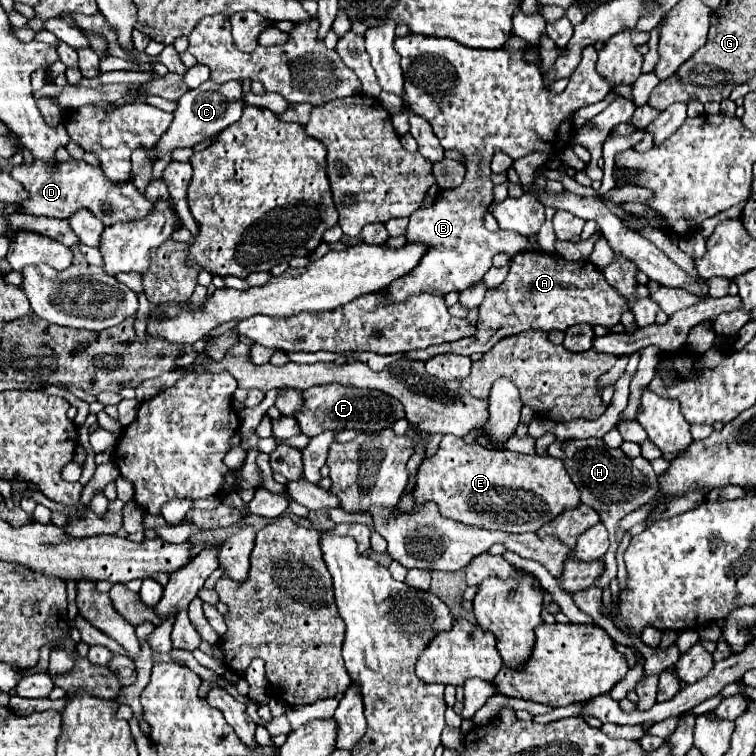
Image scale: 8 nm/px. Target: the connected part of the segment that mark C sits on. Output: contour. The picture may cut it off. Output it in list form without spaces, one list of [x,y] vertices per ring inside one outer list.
[[[206,80],[196,90],[188,90],[178,100],[178,110],[174,112],[172,126],[168,128],[168,132],[160,138],[160,142],[154,148],[156,156],[162,156],[174,148],[192,148],[204,138],[220,134],[224,128],[240,120],[242,110],[244,110],[244,100],[242,100],[242,86],[238,80],[232,80],[226,84],[216,84],[212,80]]]

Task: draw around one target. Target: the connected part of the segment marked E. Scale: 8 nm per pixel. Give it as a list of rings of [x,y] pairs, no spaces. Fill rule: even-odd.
[[[448,434],[442,438],[438,452],[422,462],[412,498],[416,504],[434,500],[444,518],[468,526],[522,534],[536,532],[562,514],[562,510],[578,506],[580,490],[570,480],[562,460],[508,450],[486,450],[480,444],[466,444],[462,438]]]

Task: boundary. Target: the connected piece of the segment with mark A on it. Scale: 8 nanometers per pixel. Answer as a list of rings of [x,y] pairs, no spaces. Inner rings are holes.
[[[522,252],[512,258],[506,280],[488,290],[484,302],[480,304],[476,334],[468,340],[456,340],[456,350],[452,352],[462,356],[472,356],[474,352],[484,354],[500,340],[524,330],[568,330],[570,326],[582,322],[592,326],[616,326],[620,322],[620,314],[628,310],[628,306],[626,300],[604,280],[602,272],[588,260],[568,262],[554,256],[558,254]]]

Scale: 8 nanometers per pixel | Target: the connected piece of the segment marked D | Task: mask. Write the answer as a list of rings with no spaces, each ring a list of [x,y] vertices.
[[[34,160],[32,164],[22,162],[20,166],[12,168],[12,176],[30,192],[28,200],[24,200],[24,204],[20,204],[18,210],[30,216],[66,218],[80,208],[88,208],[96,218],[102,220],[104,226],[112,226],[116,224],[116,220],[140,220],[148,216],[148,212],[154,208],[154,204],[136,190],[132,180],[128,182],[106,180],[100,166],[90,166],[84,160],[58,162],[56,168],[46,166],[42,160]]]

